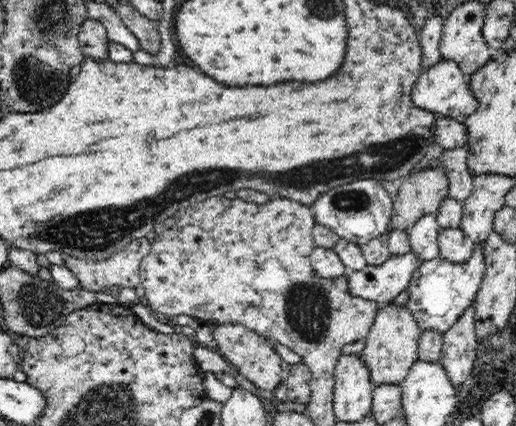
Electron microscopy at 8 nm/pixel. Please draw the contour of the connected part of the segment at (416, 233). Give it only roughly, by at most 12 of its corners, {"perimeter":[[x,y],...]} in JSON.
{"perimeter":[[426,214],[408,231],[411,252],[439,258],[438,220]]}

